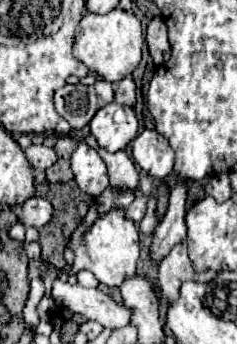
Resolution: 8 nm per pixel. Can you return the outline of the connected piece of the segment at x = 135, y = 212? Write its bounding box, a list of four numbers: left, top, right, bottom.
[124,194,146,222]

